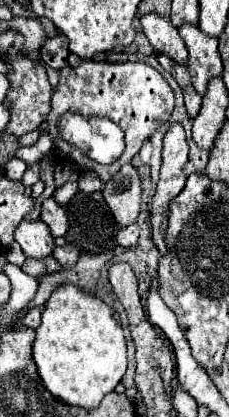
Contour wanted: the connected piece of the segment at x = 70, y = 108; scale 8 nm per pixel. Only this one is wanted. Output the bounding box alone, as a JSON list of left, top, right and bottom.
[47,61,175,181]

